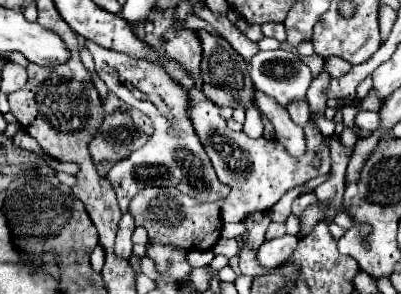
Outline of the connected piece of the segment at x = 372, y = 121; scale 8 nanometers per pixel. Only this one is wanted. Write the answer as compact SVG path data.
M357 111L355 125L361 129L367 129L367 131L374 131L380 127L380 117L373 111Z

